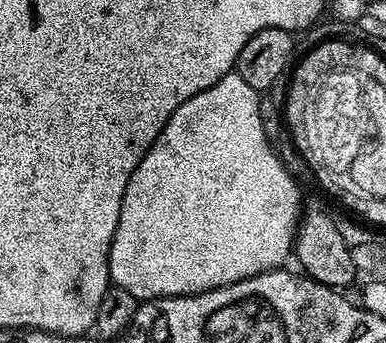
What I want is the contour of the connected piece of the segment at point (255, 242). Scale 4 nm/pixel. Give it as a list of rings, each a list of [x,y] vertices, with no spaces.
[[[232,72],[221,76],[221,80],[213,84],[213,88],[205,88],[205,92],[197,92],[197,96],[185,100],[185,104],[181,104],[175,109],[173,116],[169,116],[165,128],[161,128],[149,152],[145,152],[141,164],[137,164],[137,168],[129,176],[129,184],[125,184],[125,200],[121,200],[121,220],[117,220],[117,232],[113,236],[109,252],[109,272],[114,285],[125,288],[125,292],[140,300],[200,294],[206,290],[228,286],[249,276],[278,270],[286,263],[283,262],[286,258],[292,257],[295,235],[301,221],[299,190],[267,139],[267,130],[263,127],[263,114],[259,111],[259,98],[260,91],[249,88],[249,84],[241,80],[238,72]]]

